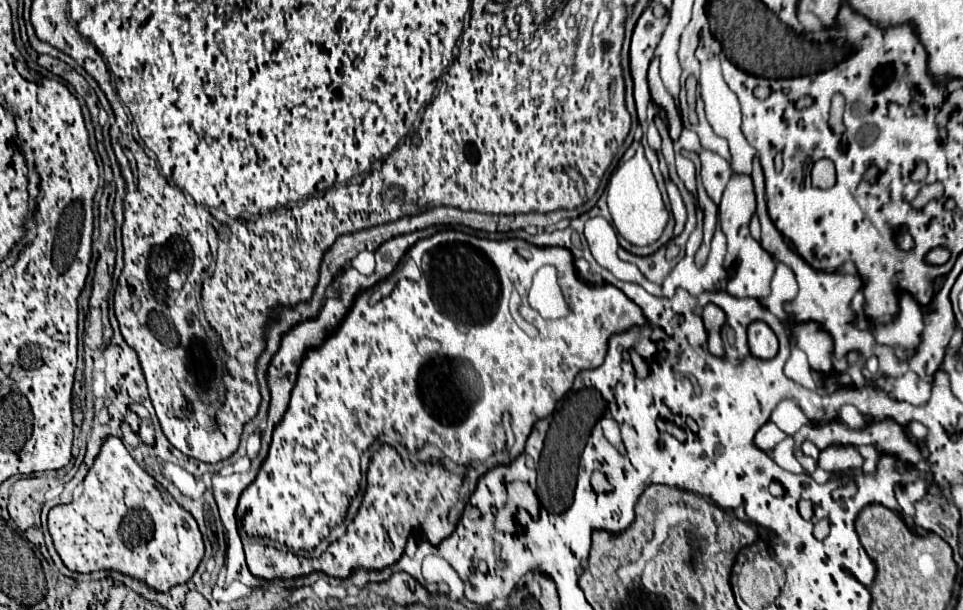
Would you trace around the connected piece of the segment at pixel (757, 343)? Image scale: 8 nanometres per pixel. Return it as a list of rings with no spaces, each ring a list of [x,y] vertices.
[[[754,321],[748,325],[748,345],[752,355],[760,359],[774,359],[778,353],[778,339],[764,321]]]

